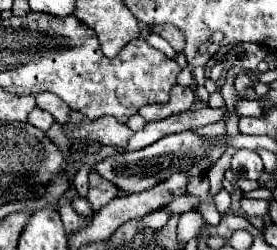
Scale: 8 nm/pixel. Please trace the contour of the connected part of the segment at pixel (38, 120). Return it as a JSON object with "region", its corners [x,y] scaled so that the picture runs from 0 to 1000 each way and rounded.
{"region":[[[126,432],[126,440],[112,440],[112,456],[105,456],[105,496],[134,504],[134,512],[148,512],[148,520],[177,520],[191,488],[199,488],[199,472],[191,472],[177,448],[148,440],[148,432]]]}

